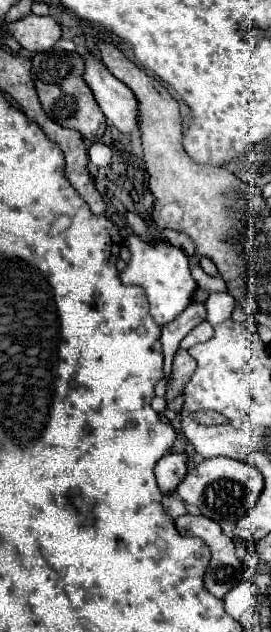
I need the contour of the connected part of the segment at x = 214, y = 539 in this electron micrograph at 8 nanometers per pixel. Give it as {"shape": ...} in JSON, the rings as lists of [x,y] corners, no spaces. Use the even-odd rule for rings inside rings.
{"shape":[[[183,515],[175,519],[175,527],[181,535],[199,537],[209,545],[211,563],[205,573],[205,587],[215,597],[223,597],[229,589],[245,579],[245,567],[235,555],[233,541],[213,519],[207,519],[203,515]]]}

